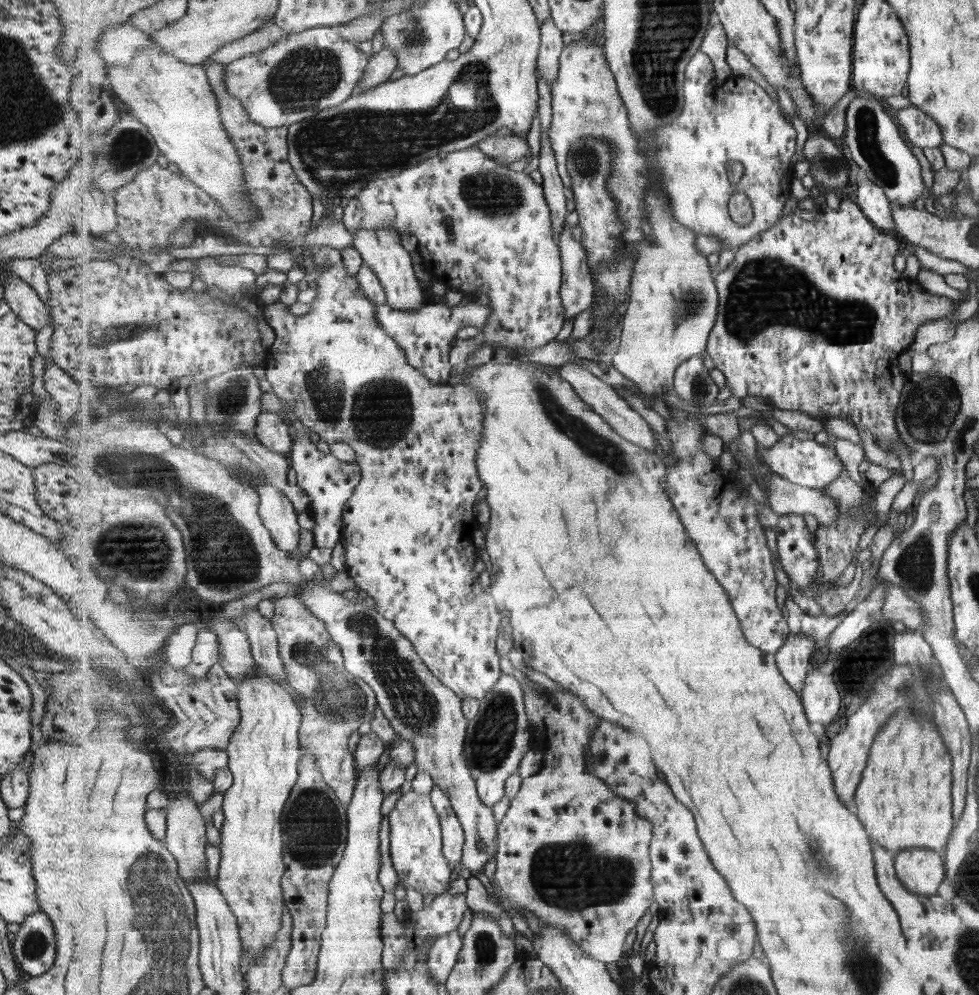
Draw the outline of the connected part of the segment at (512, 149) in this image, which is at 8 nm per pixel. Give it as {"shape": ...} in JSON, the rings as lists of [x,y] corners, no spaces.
{"shape":[[[489,136],[486,140],[479,142],[477,147],[483,152],[504,165],[524,160],[529,146],[523,136]]]}

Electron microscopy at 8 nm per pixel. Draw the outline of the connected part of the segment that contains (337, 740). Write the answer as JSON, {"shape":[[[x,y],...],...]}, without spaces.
{"shape":[[[298,596],[280,597],[274,603],[271,622],[278,633],[279,654],[289,676],[287,682],[293,693],[302,697],[302,756],[317,758],[317,766],[322,770],[326,783],[334,789],[342,803],[349,806],[359,775],[356,757],[349,750],[351,734],[359,730],[361,724],[374,719],[379,706],[378,698],[369,684],[348,670],[343,650],[331,639],[327,625],[319,621]]]}

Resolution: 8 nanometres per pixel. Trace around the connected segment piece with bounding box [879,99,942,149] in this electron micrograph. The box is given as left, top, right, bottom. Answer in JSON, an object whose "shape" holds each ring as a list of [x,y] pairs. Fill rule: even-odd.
{"shape":[[[879,99],[881,106],[894,117],[894,121],[901,126],[905,138],[915,147],[939,148],[942,144],[942,136],[939,126],[927,116],[923,110],[917,107],[905,107],[895,111],[888,104]]]}

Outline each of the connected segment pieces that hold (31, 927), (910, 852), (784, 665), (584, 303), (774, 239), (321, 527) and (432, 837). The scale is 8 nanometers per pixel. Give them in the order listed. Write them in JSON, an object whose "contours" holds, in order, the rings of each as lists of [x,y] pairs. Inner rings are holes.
{"contours":[[[[40,910],[25,917],[10,943],[17,967],[30,977],[41,976],[51,968],[55,947],[52,922]]],[[[906,848],[895,854],[899,880],[918,895],[936,895],[943,882],[943,860],[931,849]]],[[[790,634],[786,644],[775,655],[783,677],[799,694],[812,668],[814,652],[815,640],[809,634]]],[[[565,229],[560,235],[558,242],[562,252],[563,281],[562,281],[562,299],[566,306],[566,320],[579,316],[583,310],[594,306],[596,298],[596,285],[589,270],[588,252],[586,246],[577,242],[571,234],[571,230]]],[[[851,200],[843,201],[837,210],[826,208],[812,220],[803,220],[793,213],[785,215],[773,228],[758,234],[751,242],[744,244],[737,250],[735,262],[727,270],[715,276],[715,282],[720,294],[718,319],[708,340],[708,354],[711,356],[714,366],[723,372],[726,384],[733,392],[733,396],[740,399],[745,396],[762,396],[769,401],[770,407],[780,410],[797,410],[805,412],[808,416],[821,421],[827,418],[850,418],[853,424],[860,430],[868,430],[876,438],[883,448],[892,451],[892,444],[906,446],[898,429],[897,409],[902,402],[902,391],[906,388],[909,374],[901,372],[903,384],[895,380],[893,369],[899,368],[899,356],[907,352],[911,344],[915,344],[917,330],[923,326],[923,322],[948,317],[954,312],[955,304],[944,296],[927,293],[922,284],[917,280],[910,281],[897,272],[895,268],[895,256],[900,252],[903,240],[897,235],[883,232],[862,210],[858,204]]],[[[304,431],[294,432],[295,441],[288,457],[297,472],[297,484],[311,497],[310,514],[314,519],[313,537],[319,548],[335,548],[344,534],[344,508],[354,496],[362,479],[362,468],[356,463],[339,460],[332,452],[324,454]]],[[[410,790],[402,795],[389,816],[392,824],[390,853],[399,880],[409,884],[413,876],[413,886],[425,886],[423,894],[447,893],[453,876],[453,867],[444,855],[441,819],[435,810],[431,794],[419,794]]]]}

